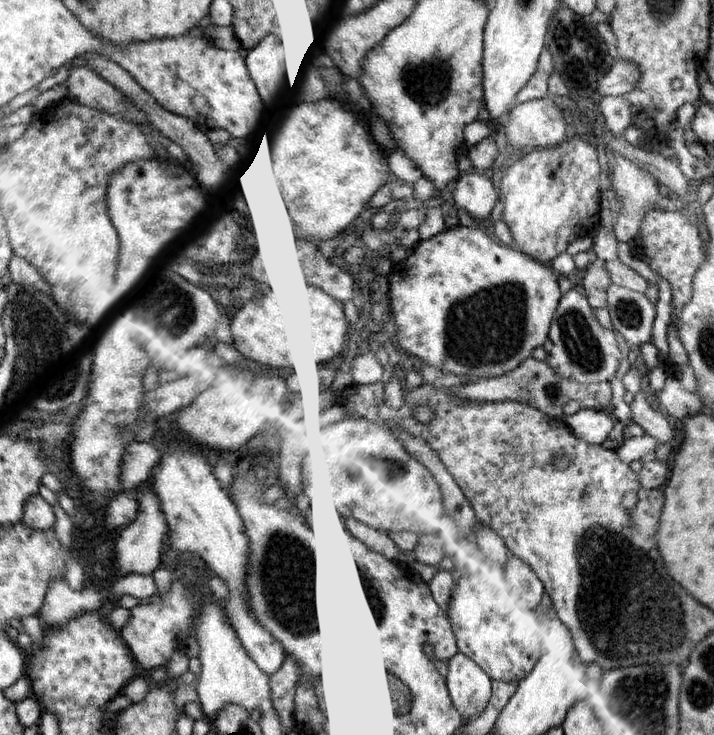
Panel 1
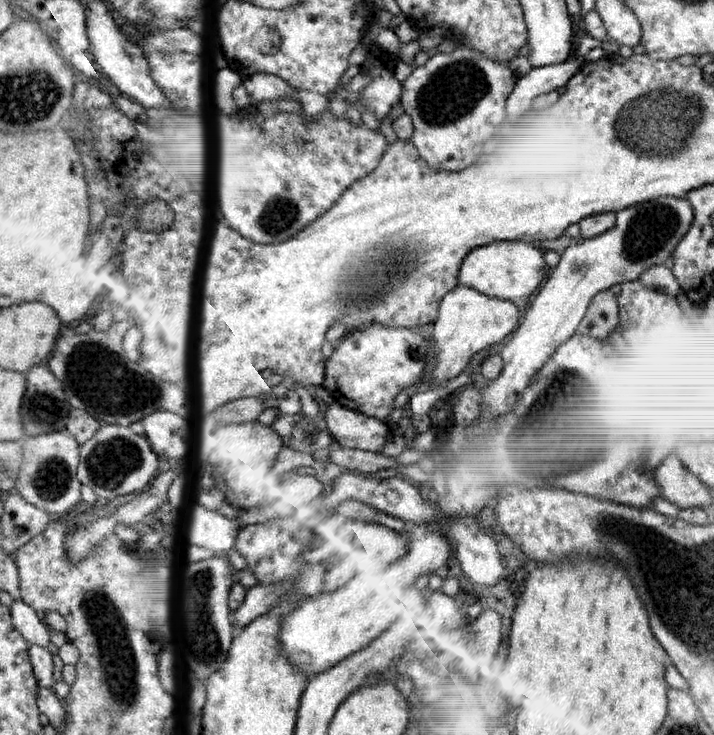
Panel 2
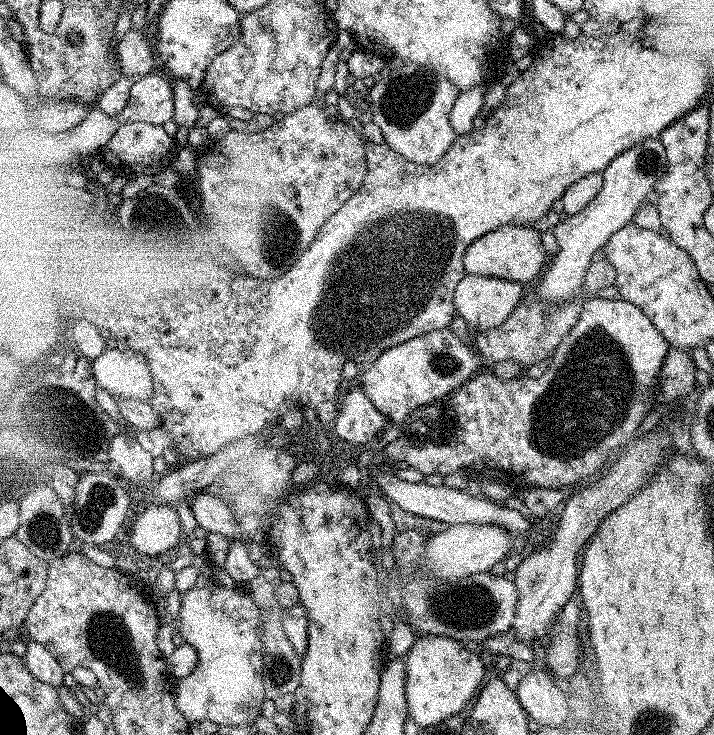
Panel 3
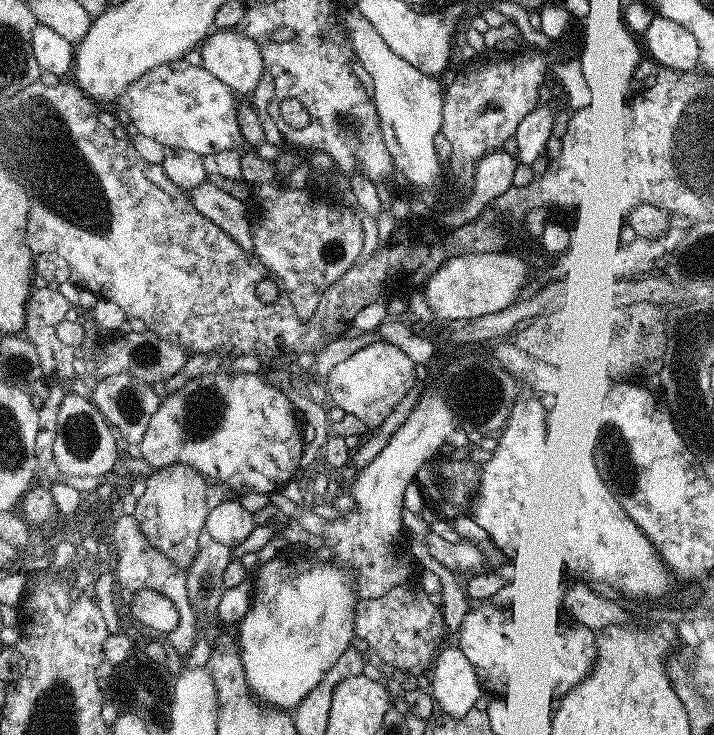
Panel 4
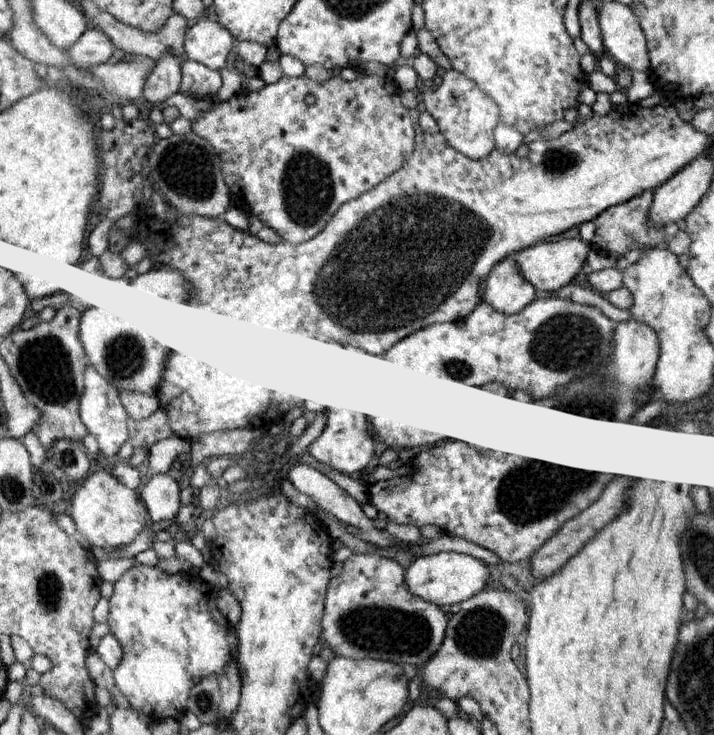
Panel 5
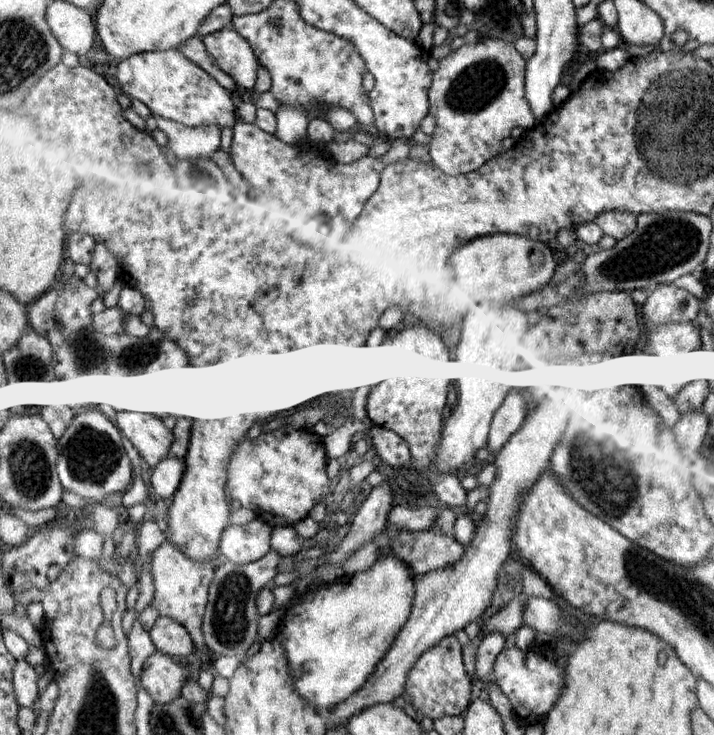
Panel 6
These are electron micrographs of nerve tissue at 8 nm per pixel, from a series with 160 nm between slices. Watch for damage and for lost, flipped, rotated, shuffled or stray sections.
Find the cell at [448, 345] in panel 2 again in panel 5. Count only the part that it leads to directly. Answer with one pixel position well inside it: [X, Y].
[507, 290]

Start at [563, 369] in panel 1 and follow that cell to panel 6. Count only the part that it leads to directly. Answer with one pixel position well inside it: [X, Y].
[151, 437]

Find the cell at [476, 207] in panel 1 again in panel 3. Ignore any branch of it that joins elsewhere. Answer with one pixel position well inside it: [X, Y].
[210, 513]

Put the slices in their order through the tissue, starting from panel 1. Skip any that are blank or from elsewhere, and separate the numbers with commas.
1, 4, 6, 2, 3, 5

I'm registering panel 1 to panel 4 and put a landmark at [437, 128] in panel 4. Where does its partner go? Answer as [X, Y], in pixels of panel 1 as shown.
[224, 599]

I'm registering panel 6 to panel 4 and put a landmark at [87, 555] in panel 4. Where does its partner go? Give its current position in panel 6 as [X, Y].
[111, 583]

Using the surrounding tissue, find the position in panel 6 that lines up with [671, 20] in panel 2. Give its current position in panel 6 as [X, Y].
[681, 20]

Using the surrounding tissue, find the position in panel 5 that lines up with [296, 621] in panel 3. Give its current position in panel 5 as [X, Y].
[234, 634]

